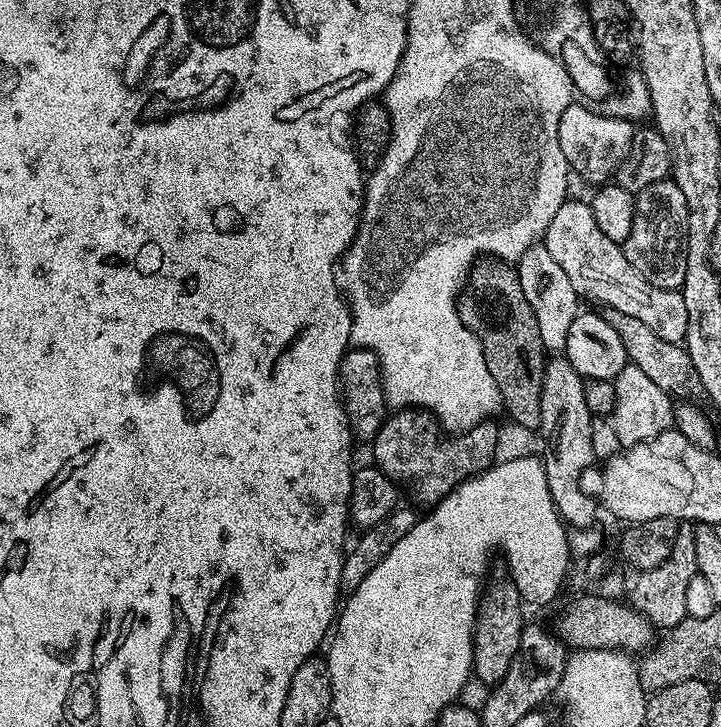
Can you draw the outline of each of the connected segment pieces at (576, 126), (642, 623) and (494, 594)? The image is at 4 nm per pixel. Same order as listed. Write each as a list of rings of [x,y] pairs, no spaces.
[[[579,102],[568,104],[558,122],[558,142],[562,146],[562,154],[566,154],[569,169],[588,180],[607,181],[630,150],[633,129],[628,128],[628,124],[627,119],[605,116],[589,105],[587,108]]]
[[[597,593],[588,594],[572,601],[558,616],[552,625],[553,633],[563,643],[574,650],[614,649],[629,654],[646,652],[656,640],[655,627],[646,617],[629,603],[620,603],[619,599]]]
[[[511,578],[496,580],[483,589],[480,605],[476,607],[476,624],[472,628],[472,676],[480,679],[487,686],[494,686],[506,678],[506,670],[510,670],[510,662],[514,662],[514,654],[518,654],[518,642],[522,642],[522,630],[526,623],[525,605],[520,599],[520,591]]]

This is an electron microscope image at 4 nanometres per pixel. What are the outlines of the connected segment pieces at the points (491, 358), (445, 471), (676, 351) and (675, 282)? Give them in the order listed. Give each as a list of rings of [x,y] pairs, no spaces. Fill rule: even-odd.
[[[480,262],[467,273],[466,287],[459,293],[456,312],[484,346],[486,366],[500,391],[503,411],[508,411],[514,423],[536,430],[540,427],[546,349],[538,334],[534,310],[530,310],[530,302],[526,302],[526,294],[522,294],[515,267],[499,263]]]
[[[411,406],[402,408],[385,419],[370,442],[371,463],[397,485],[408,487],[417,505],[431,506],[451,494],[462,481],[492,467],[497,459],[496,447],[500,444],[500,428],[496,423],[495,419],[483,420],[465,432],[445,434],[431,412]]]
[[[605,307],[602,315],[606,322],[610,322],[610,326],[614,326],[614,330],[618,330],[618,338],[622,338],[622,346],[626,346],[628,362],[638,366],[638,370],[643,370],[667,396],[683,398],[688,402],[699,401],[704,396],[698,370],[694,370],[694,362],[683,343],[666,342],[666,338],[658,338],[658,334],[654,334],[646,322],[630,318],[630,314],[622,314],[613,308]]]
[[[670,178],[659,180],[635,193],[634,230],[622,245],[626,262],[650,282],[650,286],[679,289],[686,278],[686,198]]]

